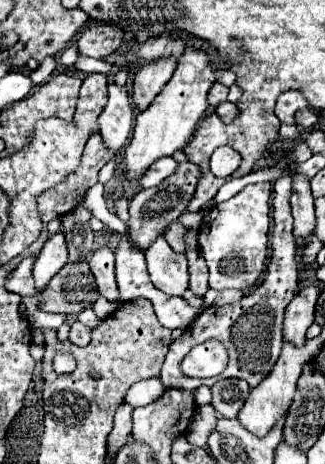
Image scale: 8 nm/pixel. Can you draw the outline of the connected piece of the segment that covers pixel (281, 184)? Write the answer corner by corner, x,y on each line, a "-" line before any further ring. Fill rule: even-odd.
282,175
274,183
274,201
272,201
272,217
274,217
274,229
272,229
272,253
270,261
266,267
266,277
264,281
252,289
248,295
244,295
238,303
232,305
222,305
222,307
206,307
190,327
170,345
170,351
166,355
166,361
162,365
160,379
166,387
184,387
188,391
194,391
200,385
212,387
216,381
226,379
226,377
238,377
248,381
250,387
256,387
274,367
278,361
280,349
282,349
282,321
284,321
284,309
294,297
294,291
298,287
298,241
292,235
292,213
290,213
290,189
292,189
292,179
290,175
-
206,339
218,339
226,345
230,353
230,363
226,371
218,377
210,379
188,379
182,381
182,369
180,363
188,355
188,351
204,343

